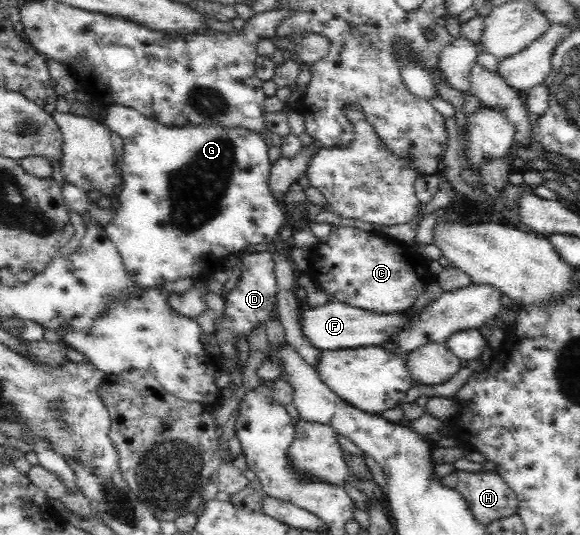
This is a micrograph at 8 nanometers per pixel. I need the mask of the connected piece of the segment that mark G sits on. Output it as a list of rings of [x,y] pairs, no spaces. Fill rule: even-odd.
[[[112,104],[106,109],[105,120],[102,121],[110,131],[114,131],[122,137],[124,142],[124,152],[120,164],[124,187],[118,195],[120,207],[113,220],[103,227],[108,234],[109,239],[116,245],[125,271],[129,279],[140,288],[160,288],[166,281],[176,281],[176,279],[188,279],[192,281],[200,281],[196,275],[202,269],[202,265],[208,265],[209,262],[214,263],[223,259],[226,255],[239,253],[243,254],[248,245],[258,245],[258,243],[270,243],[276,239],[278,231],[284,223],[284,211],[282,207],[276,203],[272,198],[271,189],[268,188],[268,171],[270,171],[271,163],[268,160],[268,147],[265,139],[258,134],[250,132],[244,128],[220,128],[220,125],[215,123],[208,123],[208,125],[188,125],[184,128],[178,126],[165,126],[148,118],[142,116],[138,110],[126,108],[126,106]]]

